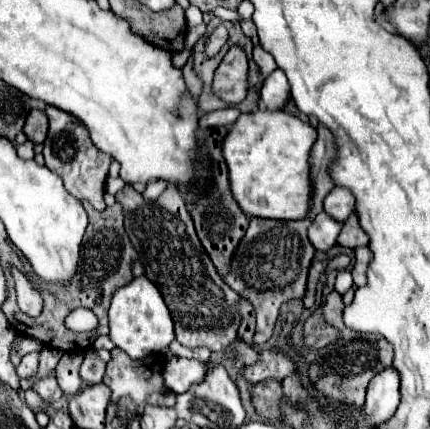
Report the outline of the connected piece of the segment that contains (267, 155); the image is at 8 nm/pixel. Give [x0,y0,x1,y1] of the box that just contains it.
[223,111,317,219]

